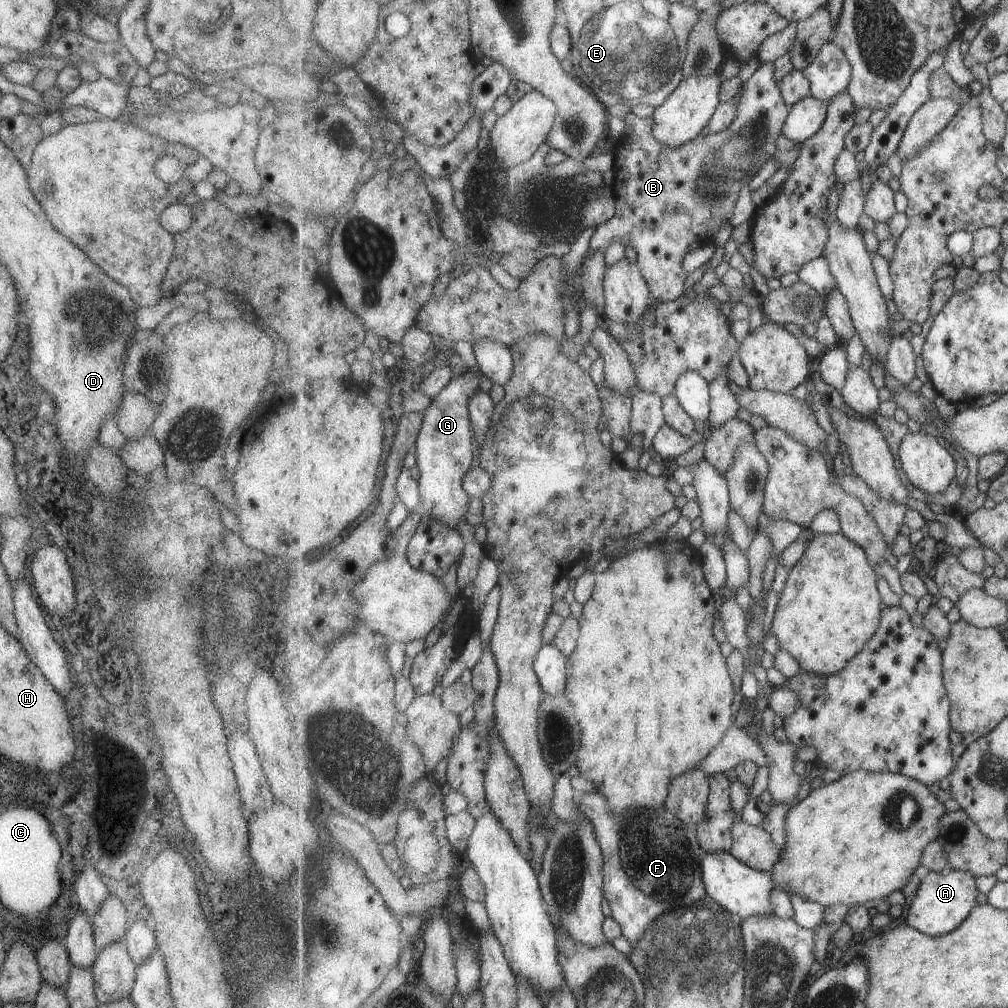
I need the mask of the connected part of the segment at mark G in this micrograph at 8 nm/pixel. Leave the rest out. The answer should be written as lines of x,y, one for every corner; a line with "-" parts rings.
467,371
456,376
433,399
432,405
426,410
424,421
415,448
417,466
420,472
421,512
425,517
435,517
442,523
457,529
461,522
466,521
470,510
470,496
463,488
463,478
473,464
474,428
470,417
470,402
480,390
481,376

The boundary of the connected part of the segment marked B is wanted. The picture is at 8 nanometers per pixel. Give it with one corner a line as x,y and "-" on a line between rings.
763,62
744,85
738,103
739,112
730,128
717,134
693,138
690,142
671,148
655,138
655,118
639,118
630,113
623,120
627,126
624,137
615,144
615,180
612,190
617,200
615,217
598,226
584,260
595,252
606,252
611,242
621,242
631,246
638,254
637,264
650,287
652,297
659,301
673,301
685,291
685,278
688,273
683,268
683,260
689,252
710,245
710,239
729,223
735,214
735,204
739,200
741,188
765,166
767,160
775,158
779,151
778,140
788,119
791,106
784,99
779,82
775,76
774,62

